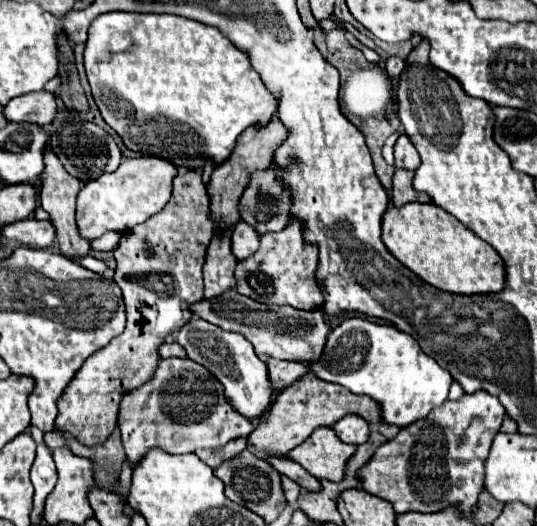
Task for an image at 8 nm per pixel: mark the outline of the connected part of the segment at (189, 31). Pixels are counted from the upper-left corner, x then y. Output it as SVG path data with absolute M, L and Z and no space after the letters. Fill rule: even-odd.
M131 12L101 14L97 20L93 20L93 24L88 29L88 38L85 43L85 72L87 80L91 84L95 104L99 106L103 120L125 140L123 144L129 150L133 150L135 154L163 158L163 160L169 160L177 168L197 170L197 166L201 166L205 158L209 158L215 166L219 166L233 152L237 136L251 126L255 126L255 128L265 126L271 120L271 116L277 112L277 106L279 106L279 96L273 94L271 90L267 90L267 86L263 86L261 76L253 70L253 66L249 62L249 54L237 50L237 46L233 46L233 42L229 38L225 38L217 28L201 24L197 20L185 20L183 16L173 16L173 14L131 14Z

